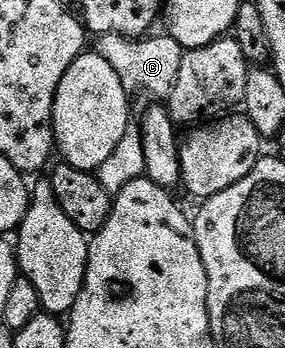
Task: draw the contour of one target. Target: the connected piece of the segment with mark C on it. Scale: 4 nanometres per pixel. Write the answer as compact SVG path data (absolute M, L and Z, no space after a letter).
M103 34L96 37L93 50L114 67L127 92L143 92L153 96L152 99L165 100L174 89L185 49L168 34L151 37L137 39L119 34Z

